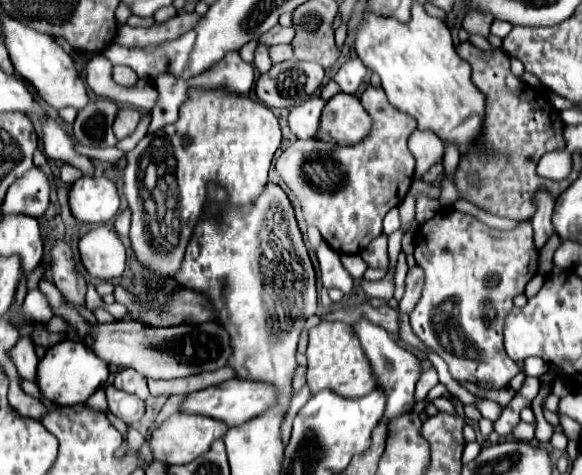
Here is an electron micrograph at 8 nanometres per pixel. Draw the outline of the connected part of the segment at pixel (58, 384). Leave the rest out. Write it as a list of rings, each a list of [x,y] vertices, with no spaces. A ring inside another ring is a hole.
[[[65,339],[55,343],[47,349],[45,357],[37,365],[37,385],[43,393],[43,397],[51,403],[57,403],[61,407],[71,407],[77,403],[87,401],[101,385],[109,379],[109,369],[103,359],[99,359],[83,341],[77,339]]]

